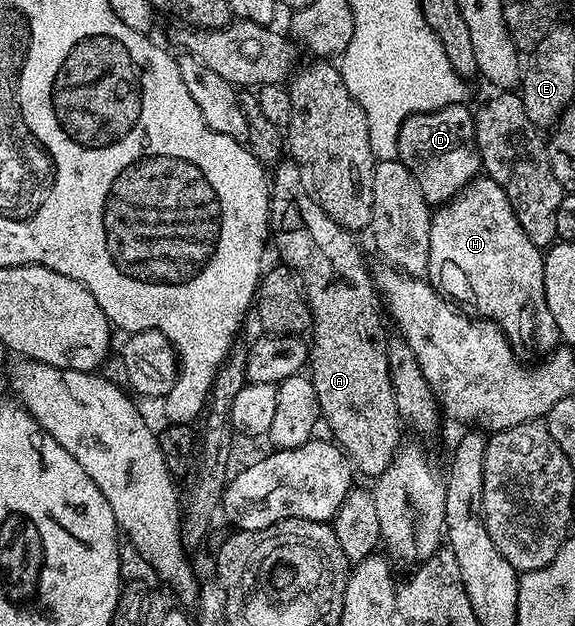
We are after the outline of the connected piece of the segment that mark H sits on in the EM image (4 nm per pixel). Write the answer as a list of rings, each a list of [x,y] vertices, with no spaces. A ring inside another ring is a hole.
[[[478,175],[450,201],[436,206],[431,216],[433,226],[427,277],[437,292],[462,306],[470,305],[478,318],[494,321],[505,332],[509,344],[518,350],[548,355],[558,348],[557,324],[545,298],[545,258],[542,250],[527,239],[523,227],[519,227],[519,219],[515,219],[515,211],[511,211],[511,199],[507,199],[507,191],[503,191],[503,187],[488,175]]]

